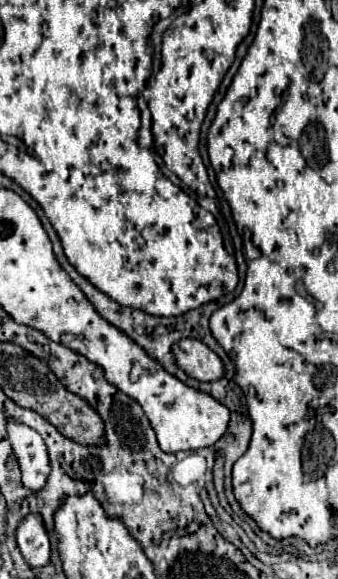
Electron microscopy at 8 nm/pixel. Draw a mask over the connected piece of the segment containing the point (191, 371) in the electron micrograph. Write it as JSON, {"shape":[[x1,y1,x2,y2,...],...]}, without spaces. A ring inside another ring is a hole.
{"shape":[[181,339,173,347,179,367,197,381,217,381,223,377,223,361,199,339]]}

